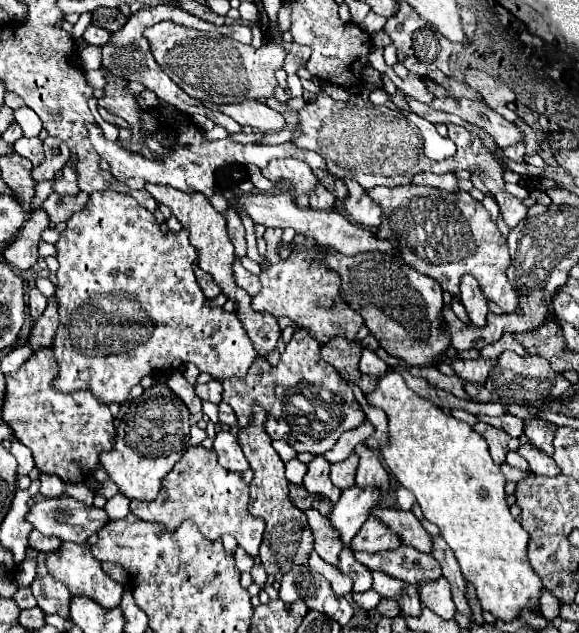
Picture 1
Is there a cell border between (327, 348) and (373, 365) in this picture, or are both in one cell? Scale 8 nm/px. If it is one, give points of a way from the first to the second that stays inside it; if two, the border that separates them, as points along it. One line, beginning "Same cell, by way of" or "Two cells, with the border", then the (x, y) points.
Two cells, with the border (368, 349), (362, 351), (362, 356), (359, 360), (359, 370), (362, 371), (362, 373), (365, 373), (366, 375), (377, 378)

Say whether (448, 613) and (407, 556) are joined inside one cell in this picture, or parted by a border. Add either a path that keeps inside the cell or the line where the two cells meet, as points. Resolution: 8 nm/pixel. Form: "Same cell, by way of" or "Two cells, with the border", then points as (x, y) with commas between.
Two cells, with the border (418, 587), (422, 586), (424, 583), (431, 583), (437, 581), (438, 579), (440, 579), (440, 577), (443, 576)

